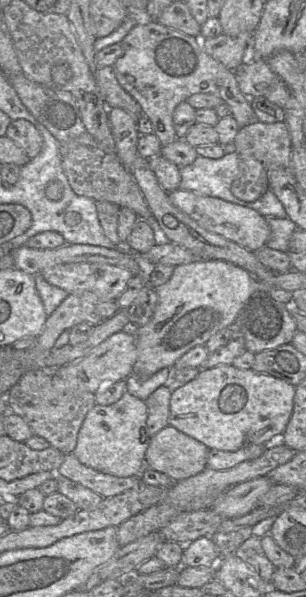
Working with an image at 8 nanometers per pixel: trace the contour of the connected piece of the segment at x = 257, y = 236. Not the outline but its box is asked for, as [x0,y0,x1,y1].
[167,189,271,252]

